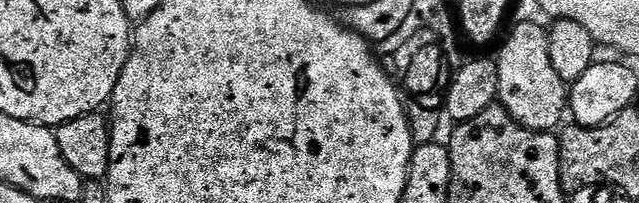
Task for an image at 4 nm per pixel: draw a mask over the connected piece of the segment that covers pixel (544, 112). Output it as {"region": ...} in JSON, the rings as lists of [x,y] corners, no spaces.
{"region":[[[522,22],[512,27],[510,35],[504,38],[501,39],[502,47],[496,53],[497,101],[524,128],[557,131],[563,125],[562,117],[565,119],[568,114],[568,83],[552,65],[547,27],[537,26],[534,22]]]}

